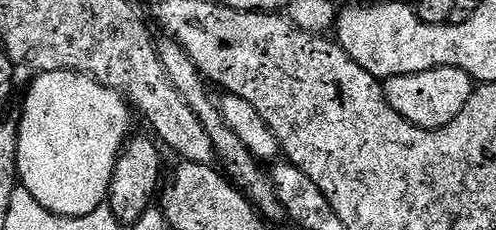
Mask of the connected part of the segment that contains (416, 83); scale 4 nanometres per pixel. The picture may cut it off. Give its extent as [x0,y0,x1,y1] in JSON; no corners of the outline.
[382,69,474,129]

